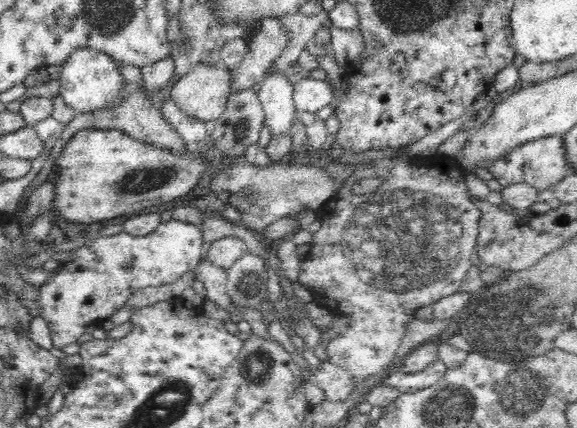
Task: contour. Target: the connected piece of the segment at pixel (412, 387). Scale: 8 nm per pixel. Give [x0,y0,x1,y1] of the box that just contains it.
[383,359,447,393]

